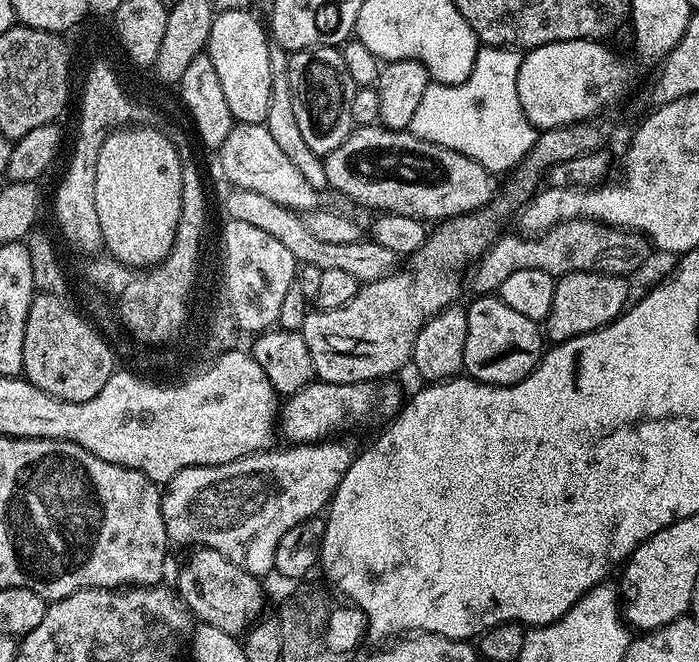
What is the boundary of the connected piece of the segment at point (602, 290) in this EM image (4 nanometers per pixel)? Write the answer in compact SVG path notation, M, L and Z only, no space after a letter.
M567 272L559 277L554 290L554 302L546 317L547 339L549 336L552 342L563 342L604 328L610 321L617 320L629 303L627 283L629 281L623 275L603 272Z

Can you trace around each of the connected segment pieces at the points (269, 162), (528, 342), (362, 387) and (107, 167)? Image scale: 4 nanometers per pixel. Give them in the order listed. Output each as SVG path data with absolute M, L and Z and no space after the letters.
M237 123L226 138L222 152L223 155L225 154L224 172L233 180L236 188L266 194L266 198L277 200L284 207L300 214L317 207L317 189L309 186L302 178L302 174L298 174L298 170L294 170L294 164L290 162L290 158L286 158L286 154L282 154L278 142L274 142L274 138L270 138L264 124Z
M484 294L472 305L467 305L463 371L481 384L516 384L529 376L540 362L542 328L537 321L526 318L526 314L518 314L518 310L509 306L507 299L496 298L495 295Z
M313 382L291 393L278 412L278 432L285 441L315 444L329 439L351 420L364 420L376 408L376 387L372 382L362 384L326 384Z
M127 126L112 130L98 151L97 174L95 175L95 205L98 208L98 219L101 227L101 238L107 255L115 259L120 265L135 270L151 270L162 263L174 244L174 234L178 230L178 218L182 210L182 157L176 153L176 148L167 135L159 132L157 127Z

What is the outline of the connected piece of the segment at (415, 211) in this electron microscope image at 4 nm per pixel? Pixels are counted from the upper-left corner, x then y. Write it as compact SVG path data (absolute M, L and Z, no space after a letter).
M393 130L388 138L380 136L380 140L372 140L370 144L364 144L364 146L366 148L362 148L362 150L374 150L374 148L382 146L382 148L394 148L394 150L402 148L402 150L438 156L438 160L446 166L448 176L452 176L452 188L428 190L428 188L412 188L412 186L402 186L402 184L386 184L386 186L382 186L386 190L376 190L374 194L370 192L370 196L374 196L374 202L378 202L378 205L398 204L398 206L402 206L402 218L414 220L417 216L422 215L428 220L443 222L452 219L453 216L465 216L467 212L477 212L480 208L487 208L497 195L498 180L493 173L488 172L485 176L468 176L468 172L470 174L481 172L483 170L481 164L466 158L466 154L458 154L449 148L440 148L436 144L428 144L425 140L418 139L417 136L412 135L407 130Z

